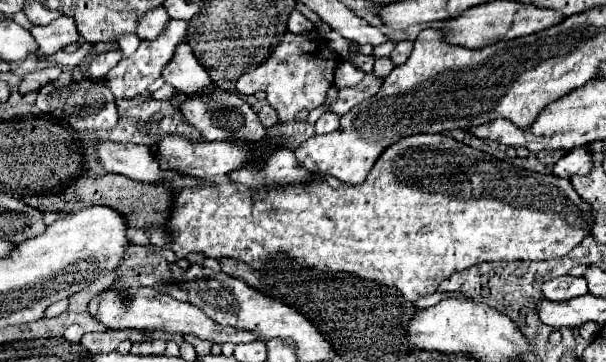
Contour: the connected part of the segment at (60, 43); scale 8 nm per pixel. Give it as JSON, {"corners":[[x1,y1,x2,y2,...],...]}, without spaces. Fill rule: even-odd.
{"corners":[[61,16,55,22,51,22,49,26,33,26,31,34,39,44,39,54,45,54,45,56,51,56,51,54,63,50,65,46,81,40,75,20,69,16]]}

